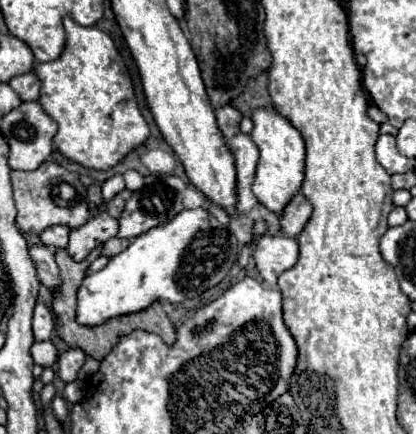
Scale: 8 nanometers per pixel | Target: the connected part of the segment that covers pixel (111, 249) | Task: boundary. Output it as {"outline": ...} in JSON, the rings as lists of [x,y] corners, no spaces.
{"outline":[[[113,237],[113,239],[109,239],[107,243],[103,243],[101,255],[105,255],[105,257],[113,257],[113,255],[121,253],[123,249],[127,249],[127,245],[129,245],[129,241],[127,241],[127,239],[121,239],[121,237]]]}

